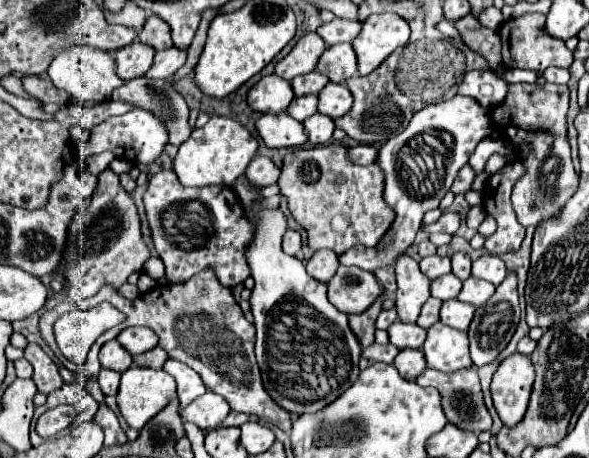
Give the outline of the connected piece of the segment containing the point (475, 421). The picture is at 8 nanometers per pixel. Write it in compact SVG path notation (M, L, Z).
M469 367L465 371L455 371L455 373L441 373L441 371L433 371L427 369L425 373L421 373L417 377L419 385L433 385L443 399L443 407L445 407L445 415L451 423L455 423L457 427L461 427L463 431L489 431L491 429L491 415L483 403L483 395L481 395L481 387L479 387L479 377L477 377L477 369Z

